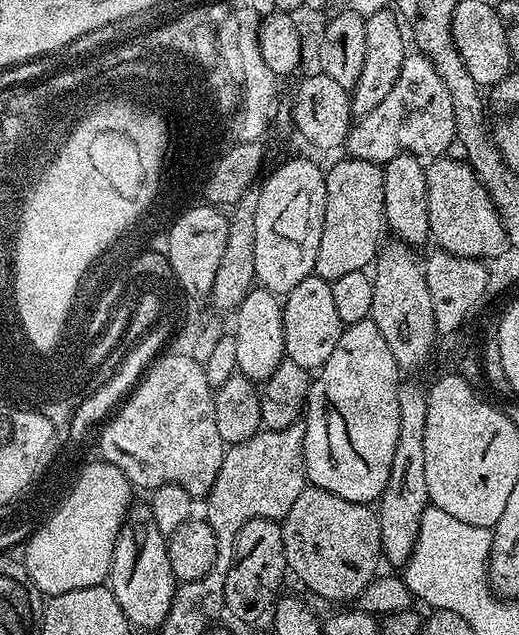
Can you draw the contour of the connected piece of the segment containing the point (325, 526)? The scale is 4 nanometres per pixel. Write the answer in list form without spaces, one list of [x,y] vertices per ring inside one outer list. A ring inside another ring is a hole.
[[[308,484],[282,519],[282,544],[288,570],[309,590],[328,602],[348,604],[359,599],[382,566],[379,513],[367,502],[346,500]]]

